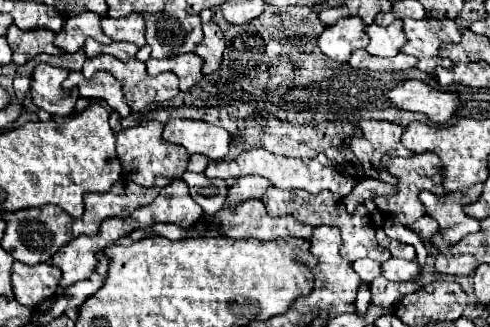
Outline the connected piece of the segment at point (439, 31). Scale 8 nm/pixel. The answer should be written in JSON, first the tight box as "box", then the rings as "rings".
{"box":[401,19,461,73],"rings":[[[403,19],[403,29],[407,35],[407,43],[401,47],[401,53],[417,57],[417,69],[425,73],[433,73],[435,67],[451,67],[449,59],[439,57],[441,45],[457,43],[461,33],[451,19]]]}

